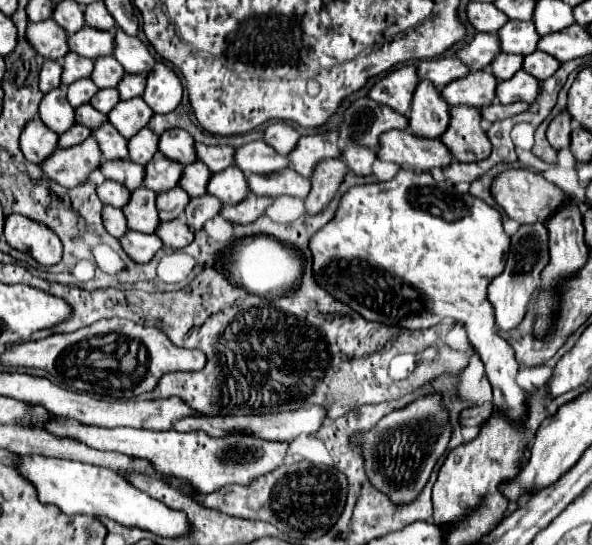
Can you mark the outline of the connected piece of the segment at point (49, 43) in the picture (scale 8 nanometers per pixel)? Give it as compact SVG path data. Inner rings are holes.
M53 19L29 23L27 39L37 49L37 53L43 55L45 59L63 61L63 57L69 53L67 33Z

